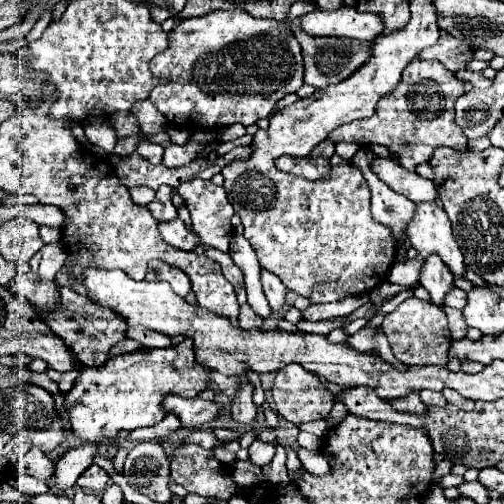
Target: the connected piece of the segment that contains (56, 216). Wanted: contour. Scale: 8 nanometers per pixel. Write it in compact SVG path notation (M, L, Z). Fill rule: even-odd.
M36 204L36 222L54 226L54 228L64 228L64 212L58 210L58 206L42 206Z

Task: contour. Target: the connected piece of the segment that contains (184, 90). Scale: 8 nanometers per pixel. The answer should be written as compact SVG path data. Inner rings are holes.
M216 10L178 22L168 34L168 42L168 48L150 60L150 72L158 78L166 78L166 84L154 86L148 100L168 118L172 126L182 126L190 132L222 130L234 122L250 126L260 118L268 118L280 98L302 86L304 64L300 46L292 28L284 22L256 20L244 10Z

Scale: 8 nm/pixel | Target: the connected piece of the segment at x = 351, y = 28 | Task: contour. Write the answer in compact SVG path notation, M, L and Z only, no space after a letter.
M354 8L340 10L312 10L300 16L300 26L306 34L318 36L338 36L338 38L356 38L372 40L382 32L382 18L370 12L356 12Z

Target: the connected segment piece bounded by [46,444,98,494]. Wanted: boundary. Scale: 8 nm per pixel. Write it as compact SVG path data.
M82 444L70 452L66 452L54 466L54 476L46 480L46 486L50 492L56 492L56 494L62 494L62 492L68 492L78 476L92 464L92 458L94 454L98 452L98 446L88 446L88 444Z

